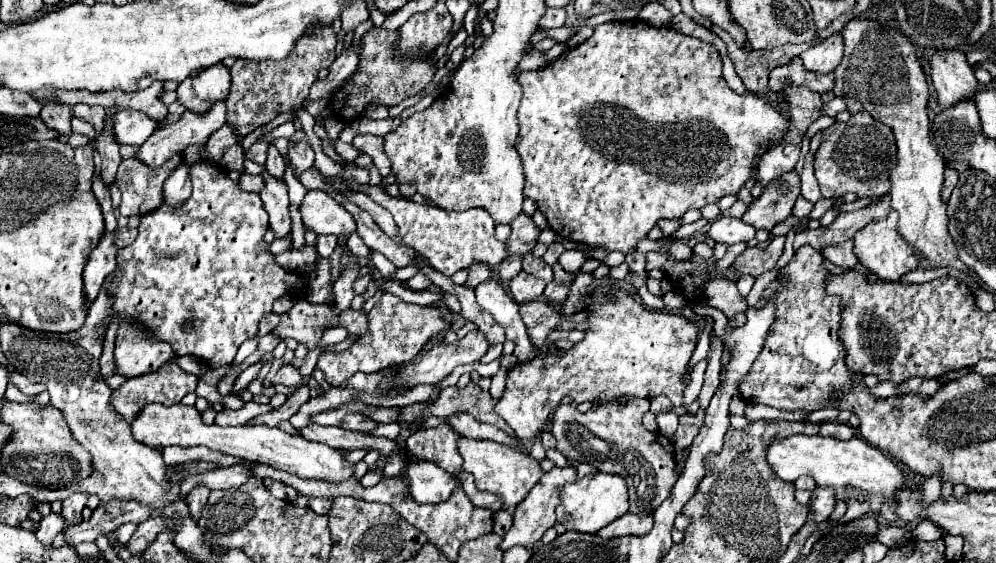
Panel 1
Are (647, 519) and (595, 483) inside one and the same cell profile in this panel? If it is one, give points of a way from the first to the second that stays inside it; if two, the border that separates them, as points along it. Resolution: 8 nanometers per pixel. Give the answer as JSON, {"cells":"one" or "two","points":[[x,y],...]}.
{"cells":"two","points":[[598,533],[601,529],[604,529],[604,526],[616,521],[616,518],[621,518],[629,511]]}

